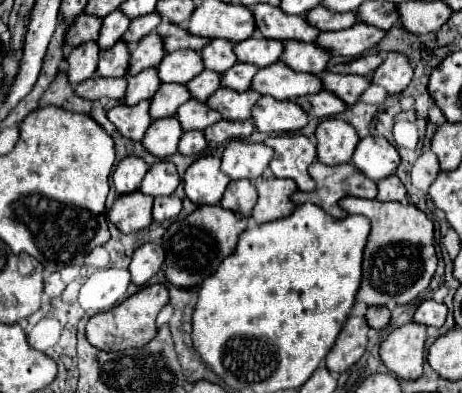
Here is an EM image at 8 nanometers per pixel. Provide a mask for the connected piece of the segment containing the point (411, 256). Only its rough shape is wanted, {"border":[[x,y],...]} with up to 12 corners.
{"border":[[354,196],[368,216],[358,300],[408,304],[438,262],[434,226],[406,202]]}

